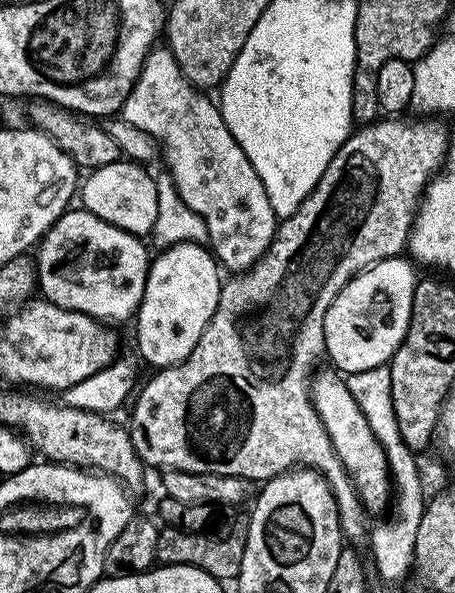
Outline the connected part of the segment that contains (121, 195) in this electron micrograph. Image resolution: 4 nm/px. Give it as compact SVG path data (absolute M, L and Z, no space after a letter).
M122 158L111 165L90 171L79 188L79 200L85 211L111 222L132 236L148 237L155 226L153 199L157 197L157 181L148 167L130 159Z

